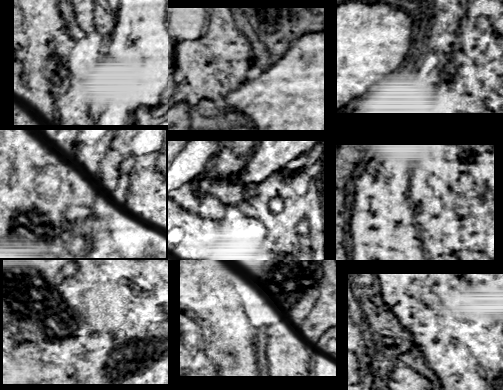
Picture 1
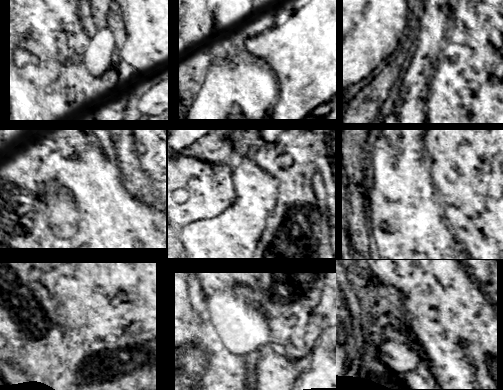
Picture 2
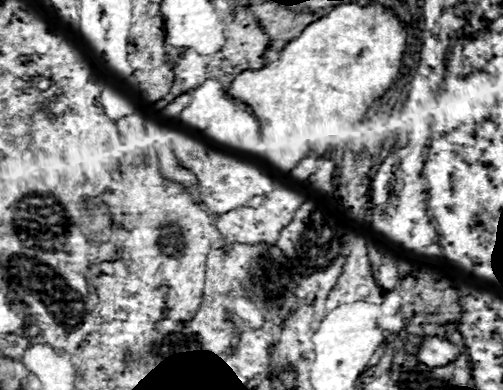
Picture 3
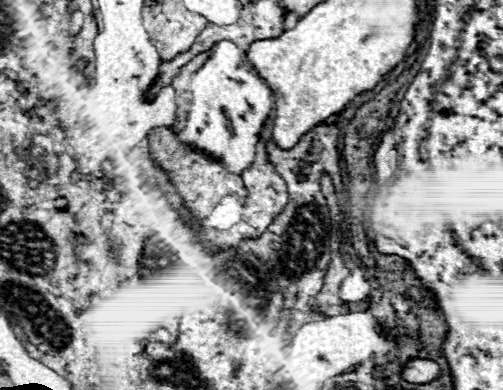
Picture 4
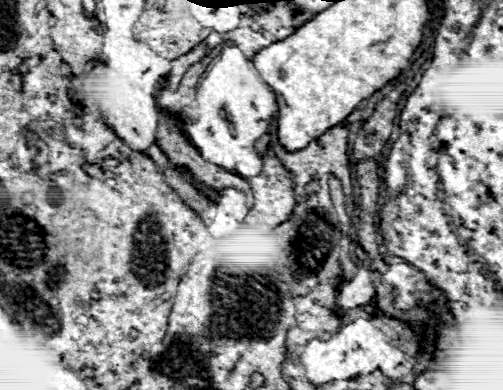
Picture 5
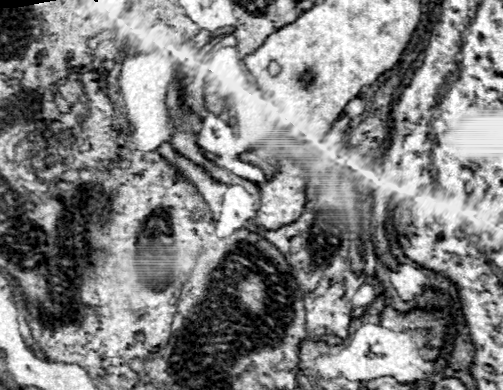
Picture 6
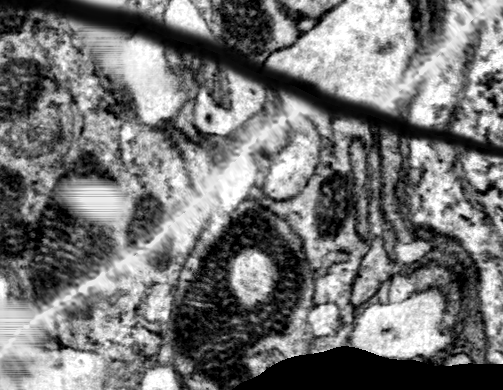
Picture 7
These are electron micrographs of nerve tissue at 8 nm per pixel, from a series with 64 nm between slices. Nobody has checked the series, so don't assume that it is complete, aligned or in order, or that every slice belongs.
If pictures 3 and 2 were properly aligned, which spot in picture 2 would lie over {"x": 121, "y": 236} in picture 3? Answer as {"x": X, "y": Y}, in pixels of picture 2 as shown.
{"x": 88, "y": 229}

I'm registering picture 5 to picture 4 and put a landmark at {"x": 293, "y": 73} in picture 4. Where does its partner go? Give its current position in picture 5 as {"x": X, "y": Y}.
{"x": 298, "y": 80}

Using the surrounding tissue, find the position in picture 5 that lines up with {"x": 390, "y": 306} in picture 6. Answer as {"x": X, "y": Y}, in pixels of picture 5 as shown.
{"x": 384, "y": 302}

